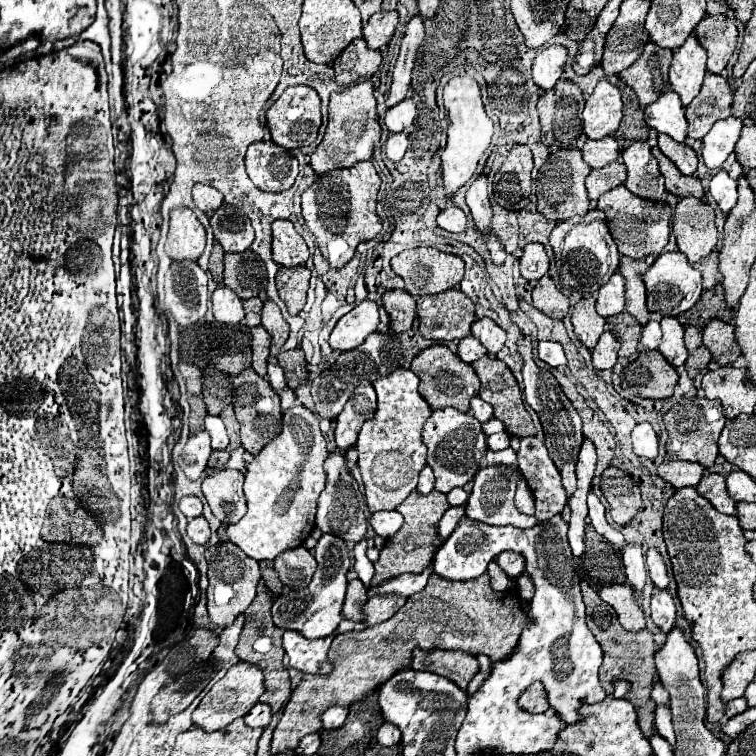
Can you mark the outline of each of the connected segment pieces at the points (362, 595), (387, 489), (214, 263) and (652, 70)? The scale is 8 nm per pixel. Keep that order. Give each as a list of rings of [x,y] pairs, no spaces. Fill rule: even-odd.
[[[359,579],[349,581],[349,585],[347,585],[347,595],[345,595],[345,603],[343,603],[343,615],[345,615],[347,619],[361,621],[361,611],[363,611],[363,605],[365,605],[365,601],[367,601],[365,589],[367,589],[367,587],[365,587]]]
[[[397,369],[387,377],[381,377],[373,383],[377,391],[377,411],[371,421],[367,421],[357,439],[357,451],[359,451],[359,469],[363,475],[363,487],[365,487],[365,499],[371,513],[377,511],[393,511],[397,505],[407,499],[407,495],[417,487],[417,477],[423,467],[427,467],[427,447],[421,439],[421,427],[433,413],[429,403],[419,393],[419,377],[413,371]]]
[[[215,243],[213,253],[211,253],[211,261],[209,261],[209,271],[211,271],[217,285],[223,285],[223,257],[225,257],[223,247],[219,243]]]
[[[649,41],[643,49],[643,55],[625,71],[621,71],[621,79],[625,85],[633,87],[641,107],[647,107],[653,103],[653,99],[659,99],[665,91],[669,91],[669,63],[671,63],[673,51],[657,47],[657,43]]]

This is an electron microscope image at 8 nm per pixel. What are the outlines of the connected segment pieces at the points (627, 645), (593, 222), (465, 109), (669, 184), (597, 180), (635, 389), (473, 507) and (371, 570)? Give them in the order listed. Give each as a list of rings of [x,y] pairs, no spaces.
[[[581,581],[581,591],[583,591],[585,607],[587,607],[587,625],[603,649],[603,665],[599,669],[599,683],[601,683],[601,687],[605,687],[607,693],[611,693],[611,689],[613,689],[611,681],[613,679],[631,681],[633,689],[627,693],[625,699],[629,699],[635,705],[635,709],[639,711],[639,727],[645,733],[645,737],[649,737],[649,733],[653,729],[653,715],[655,715],[655,703],[651,699],[651,687],[653,687],[653,675],[657,673],[655,661],[653,661],[653,653],[655,653],[653,633],[649,633],[647,629],[637,631],[637,633],[625,631],[621,627],[613,607],[609,607],[607,603],[601,603],[601,597],[597,595],[597,591],[593,587],[589,587],[589,583]]]
[[[591,209],[587,215],[571,217],[567,221],[557,223],[551,231],[549,245],[555,251],[555,265],[559,269],[561,285],[579,293],[597,293],[601,285],[605,285],[611,275],[619,267],[619,251],[607,229],[607,217],[601,209]]]
[[[453,77],[445,85],[445,109],[449,119],[447,129],[447,147],[441,155],[441,169],[443,169],[443,185],[447,191],[455,191],[473,177],[477,163],[493,137],[493,121],[487,117],[479,93],[479,85],[473,77]]]
[[[653,147],[653,155],[659,161],[659,171],[665,177],[665,187],[669,193],[677,195],[677,197],[705,197],[703,185],[695,175],[681,175],[681,171],[677,171],[675,163],[665,157],[659,147]]]
[[[613,161],[601,169],[593,169],[587,177],[589,199],[597,201],[603,193],[615,189],[617,185],[623,185],[625,179],[627,179],[627,171],[625,171],[625,165],[619,161]]]
[[[659,351],[639,353],[621,373],[621,387],[631,395],[647,399],[671,397],[677,381],[677,369]]]
[[[483,467],[479,469],[479,473],[473,479],[473,489],[471,489],[471,497],[467,501],[467,517],[473,521],[481,521],[487,525],[495,525],[495,527],[503,527],[503,525],[513,525],[513,527],[533,527],[537,523],[535,517],[523,515],[517,511],[517,507],[513,505],[513,495],[515,495],[515,487],[517,487],[517,473],[511,467]]]
[[[362,539],[355,545],[355,549],[353,549],[353,553],[355,553],[355,573],[357,573],[357,577],[369,587],[369,583],[371,583],[371,579],[373,579],[373,575],[375,575],[375,567],[373,567],[373,563],[365,557],[365,551],[367,551],[367,541],[366,539]]]

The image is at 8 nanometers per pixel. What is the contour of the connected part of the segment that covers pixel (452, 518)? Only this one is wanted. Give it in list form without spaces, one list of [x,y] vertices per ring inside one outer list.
[[[465,505],[463,507],[451,507],[449,511],[445,511],[445,515],[443,515],[443,519],[439,521],[439,535],[443,537],[443,539],[447,539],[453,531],[455,531],[455,527],[457,527],[457,523],[461,521],[465,517]]]

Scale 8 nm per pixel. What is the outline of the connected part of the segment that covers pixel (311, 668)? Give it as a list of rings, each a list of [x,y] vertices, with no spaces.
[[[285,631],[283,633],[283,647],[285,653],[289,655],[289,665],[301,673],[327,673],[331,667],[327,663],[327,651],[329,645],[333,641],[333,635],[329,635],[329,639],[305,639],[299,631]]]

